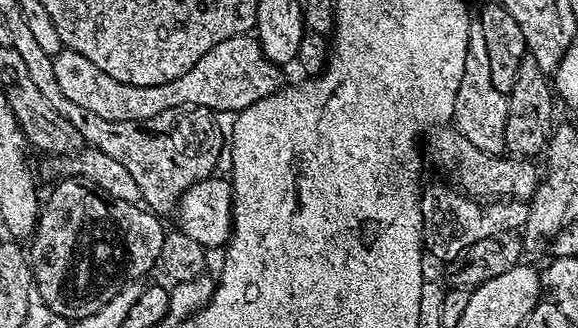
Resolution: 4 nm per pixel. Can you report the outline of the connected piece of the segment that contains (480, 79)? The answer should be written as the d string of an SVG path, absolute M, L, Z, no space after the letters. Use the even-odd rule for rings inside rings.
M472 21L468 32L467 61L464 63L463 76L456 92L454 127L484 153L502 155L506 151L505 130L508 113L509 103L506 93L499 91L492 84L491 62L488 61L483 28L480 21Z

